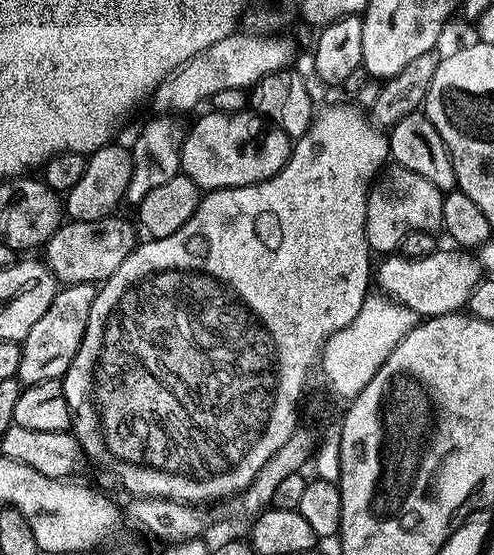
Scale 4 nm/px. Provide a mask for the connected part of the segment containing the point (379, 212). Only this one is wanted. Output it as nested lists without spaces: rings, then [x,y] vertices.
[[[394,164],[388,165],[386,169],[382,171],[376,177],[375,181],[371,184],[371,190],[367,194],[367,239],[371,245],[372,251],[379,252],[379,250],[387,250],[383,252],[395,252],[402,247],[405,236],[409,236],[409,232],[414,230],[429,230],[432,232],[438,231],[443,225],[443,196],[444,191],[438,190],[435,185],[429,180],[425,180],[425,176],[417,176],[417,172],[409,172],[409,168],[404,166],[397,166]]]

